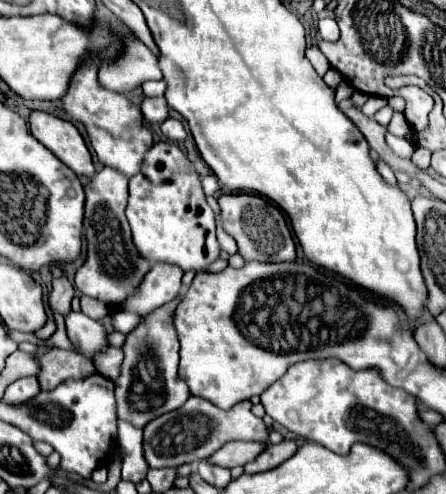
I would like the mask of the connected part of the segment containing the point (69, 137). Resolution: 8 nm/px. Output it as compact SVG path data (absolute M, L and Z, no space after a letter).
M33 111L29 117L29 127L31 133L77 175L89 179L95 175L91 153L73 123L53 117L49 113Z

